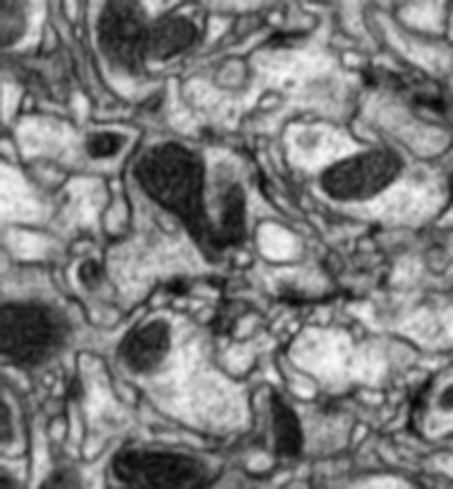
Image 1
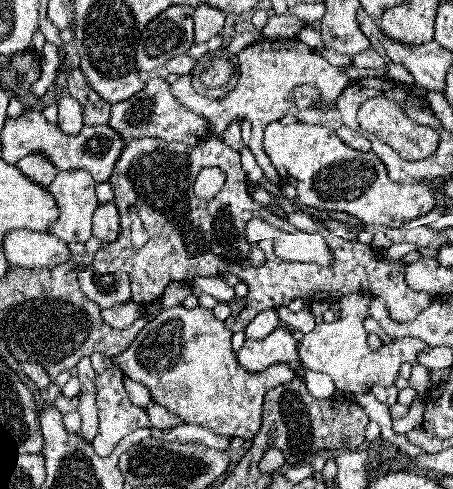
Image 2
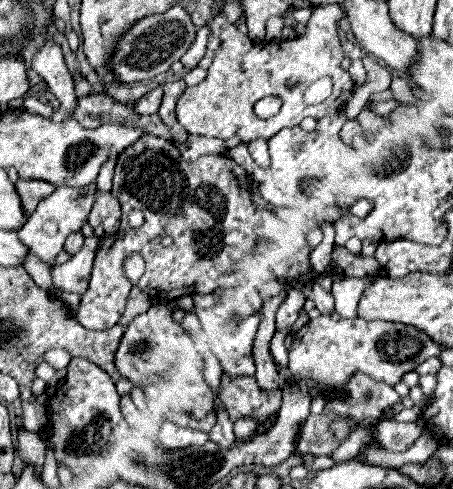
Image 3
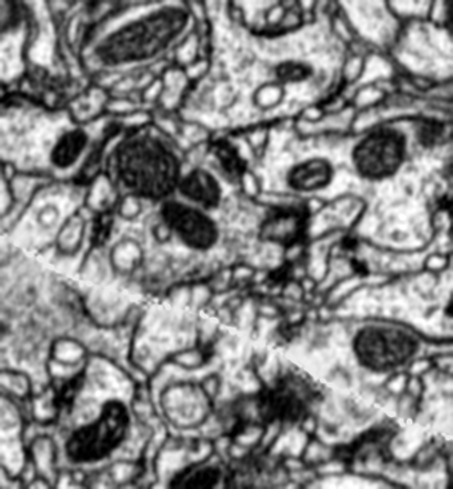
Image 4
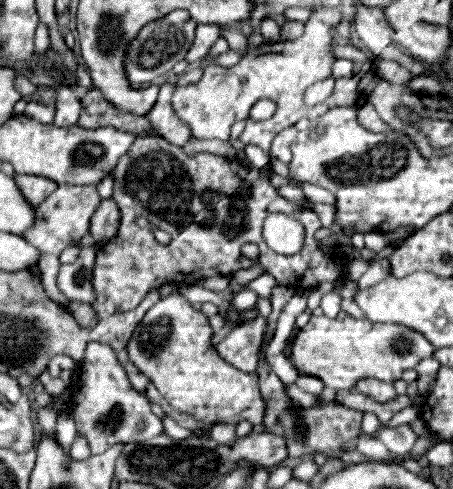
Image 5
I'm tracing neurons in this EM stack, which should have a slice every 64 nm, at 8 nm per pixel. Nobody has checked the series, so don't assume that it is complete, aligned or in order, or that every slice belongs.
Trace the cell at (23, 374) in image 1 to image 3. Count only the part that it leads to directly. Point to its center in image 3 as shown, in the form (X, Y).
(7, 388)

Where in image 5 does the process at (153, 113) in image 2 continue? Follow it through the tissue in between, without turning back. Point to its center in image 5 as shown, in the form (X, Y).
(163, 122)

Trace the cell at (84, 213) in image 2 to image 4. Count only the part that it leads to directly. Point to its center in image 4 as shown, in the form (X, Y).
(41, 223)

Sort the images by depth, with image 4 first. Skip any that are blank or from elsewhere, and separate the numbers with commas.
4, 3, 5, 1, 2

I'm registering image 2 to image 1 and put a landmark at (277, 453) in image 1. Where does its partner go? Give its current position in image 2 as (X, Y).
(290, 451)

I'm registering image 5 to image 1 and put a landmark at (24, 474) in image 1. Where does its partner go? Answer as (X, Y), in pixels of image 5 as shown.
(33, 466)

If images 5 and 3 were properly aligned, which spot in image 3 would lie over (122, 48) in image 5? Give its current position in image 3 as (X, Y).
(124, 47)

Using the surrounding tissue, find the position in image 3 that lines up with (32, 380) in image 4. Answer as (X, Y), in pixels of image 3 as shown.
(17, 383)

